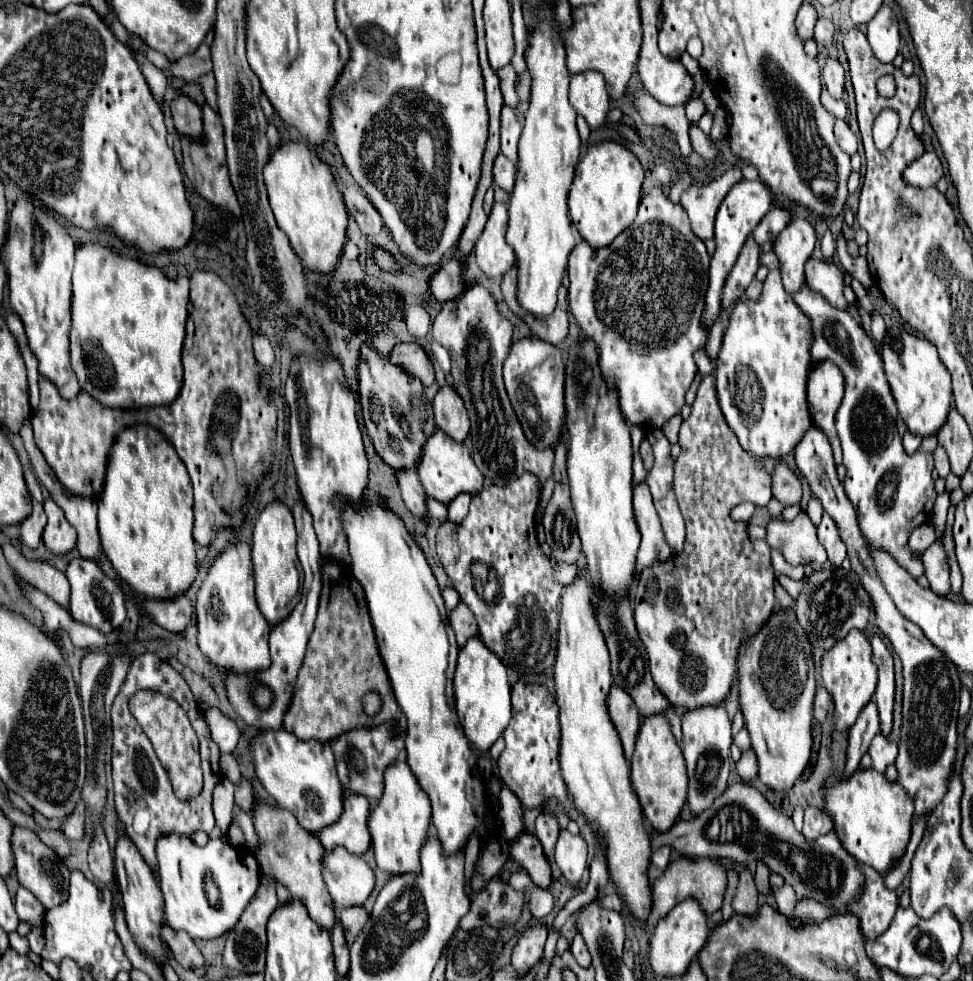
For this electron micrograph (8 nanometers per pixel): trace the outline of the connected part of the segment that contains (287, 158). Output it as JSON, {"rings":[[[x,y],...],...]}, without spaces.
{"rings":[[[290,141],[272,151],[272,157],[264,167],[264,183],[268,187],[276,223],[286,233],[294,253],[308,269],[330,273],[340,259],[348,227],[348,211],[330,167],[322,163],[306,143]]]}

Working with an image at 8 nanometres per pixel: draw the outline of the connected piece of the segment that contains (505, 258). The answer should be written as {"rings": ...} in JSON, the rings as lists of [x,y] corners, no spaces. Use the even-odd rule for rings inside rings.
{"rings":[[[494,203],[492,213],[488,215],[486,227],[474,247],[476,263],[486,277],[500,277],[514,267],[514,251],[506,243],[508,227],[508,207],[504,203]]]}

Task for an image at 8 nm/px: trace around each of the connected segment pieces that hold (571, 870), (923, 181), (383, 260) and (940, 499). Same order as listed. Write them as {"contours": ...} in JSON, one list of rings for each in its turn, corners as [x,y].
{"contours":[[[[562,829],[556,841],[556,849],[554,849],[554,859],[556,865],[560,867],[562,875],[568,879],[568,883],[576,885],[584,871],[586,871],[586,843],[580,835],[572,835],[570,831]]],[[[926,151],[906,169],[906,181],[914,187],[932,187],[942,177],[942,161],[934,151]]],[[[374,249],[374,259],[376,259],[376,263],[378,263],[384,271],[394,271],[394,269],[398,269],[398,265],[396,265],[394,259],[392,259],[392,255],[386,253],[386,251],[382,251],[382,249]]],[[[947,492],[938,495],[933,508],[933,520],[936,524],[936,535],[941,538],[946,529],[947,514],[950,507],[950,497]]]]}

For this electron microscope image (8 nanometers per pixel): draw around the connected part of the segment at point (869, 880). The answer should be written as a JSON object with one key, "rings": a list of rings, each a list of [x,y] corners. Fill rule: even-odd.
{"rings":[[[860,865],[860,869],[866,877],[864,893],[862,893],[860,901],[854,903],[848,911],[852,911],[854,915],[860,917],[862,933],[866,935],[866,939],[874,939],[882,931],[888,929],[888,925],[898,909],[898,897],[894,891],[884,887],[882,875],[878,871],[874,871],[868,865]]]}

